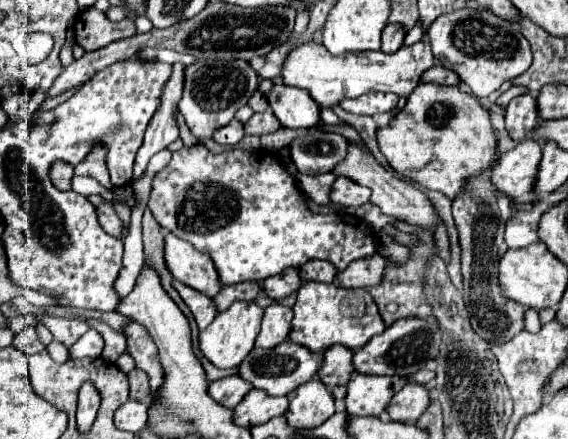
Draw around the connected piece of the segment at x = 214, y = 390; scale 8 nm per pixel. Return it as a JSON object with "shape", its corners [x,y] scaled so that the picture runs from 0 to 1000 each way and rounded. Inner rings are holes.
{"shape":[[[417,852],[403,856],[403,861],[379,866],[364,884],[368,902],[403,934],[410,934],[438,888],[442,888],[442,879],[431,866],[424,866],[424,856],[417,856]]]}

